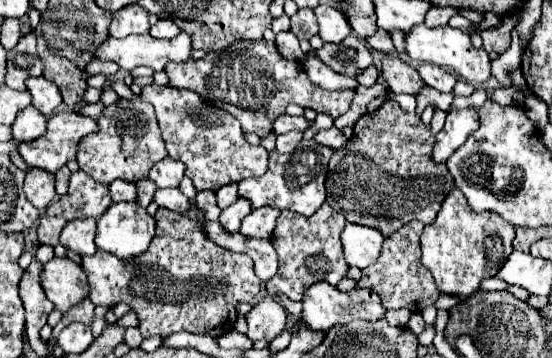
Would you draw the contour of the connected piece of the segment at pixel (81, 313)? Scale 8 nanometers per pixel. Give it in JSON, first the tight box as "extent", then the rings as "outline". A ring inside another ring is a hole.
{"extent":[52,298,94,339],"outline":[[[86,298],[84,304],[78,304],[74,308],[70,308],[68,314],[62,316],[62,320],[52,328],[52,338],[56,339],[58,334],[70,324],[70,322],[84,322],[84,324],[92,324],[92,318],[94,318],[94,304]]]}

